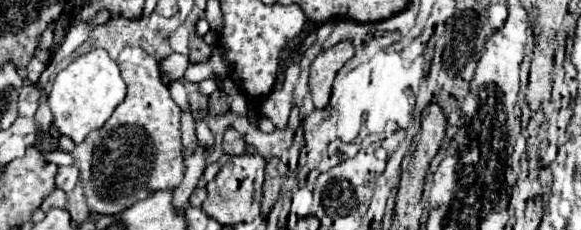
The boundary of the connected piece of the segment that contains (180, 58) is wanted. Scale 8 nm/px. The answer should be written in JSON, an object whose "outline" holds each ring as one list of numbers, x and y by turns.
{"outline":[[169,54,165,60,161,60,161,68,163,68,163,72,167,74,167,78,173,82,173,80,179,80,181,76,183,76,183,72,185,72,185,68,189,66,189,60,187,60,187,56,183,56,183,54]]}

